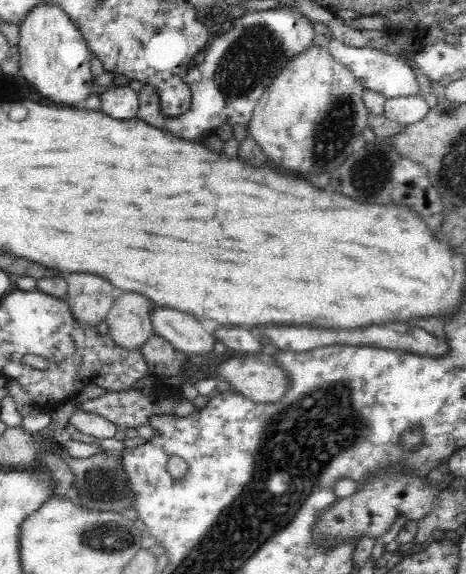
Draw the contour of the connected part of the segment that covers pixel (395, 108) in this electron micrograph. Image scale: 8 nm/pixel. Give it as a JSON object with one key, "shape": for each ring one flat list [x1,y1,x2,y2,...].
{"shape":[[422,94,388,98,383,106,383,117,407,126,419,122,429,109]]}

